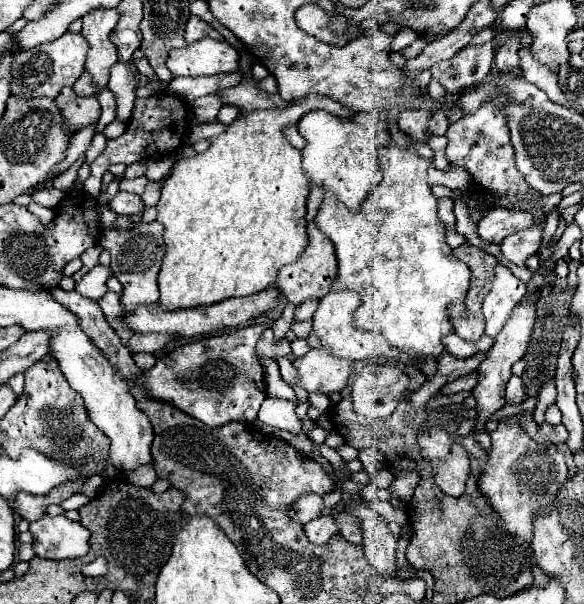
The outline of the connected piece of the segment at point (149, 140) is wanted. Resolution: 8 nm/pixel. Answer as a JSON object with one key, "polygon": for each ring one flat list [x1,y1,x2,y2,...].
{"polygon":[[155,94,155,96,149,96,149,98,137,98,127,132,123,136,115,138,115,140,107,140,105,150,95,158,95,162,91,162,91,174,83,182,85,192,89,196,97,198,99,188,101,188,101,178,107,172,107,168,115,162,131,164,131,162,137,162,137,160,147,160,151,156,171,154,173,150,177,150,183,144,183,136,187,134,187,130,189,130,187,108,179,98,169,96,169,94,159,94,159,96]]}

